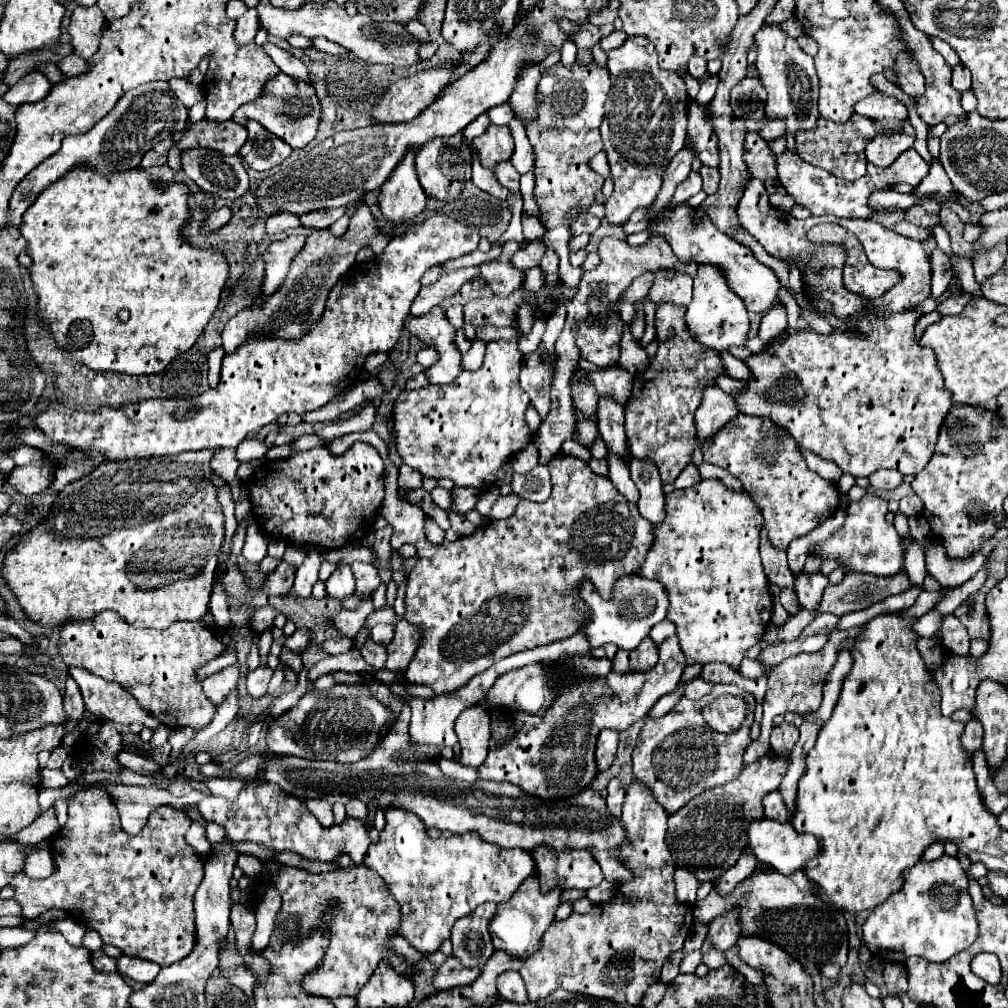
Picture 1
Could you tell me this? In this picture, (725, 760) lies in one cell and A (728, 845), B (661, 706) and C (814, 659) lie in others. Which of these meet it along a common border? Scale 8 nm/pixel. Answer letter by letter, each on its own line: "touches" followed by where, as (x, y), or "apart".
A: touches (687, 802)
B: touches (666, 713)
C: touches (745, 752)

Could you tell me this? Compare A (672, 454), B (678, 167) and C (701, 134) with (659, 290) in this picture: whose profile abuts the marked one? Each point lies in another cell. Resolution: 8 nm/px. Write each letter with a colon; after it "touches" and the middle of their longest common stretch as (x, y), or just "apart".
A: touches (672, 303)
B: apart
C: apart

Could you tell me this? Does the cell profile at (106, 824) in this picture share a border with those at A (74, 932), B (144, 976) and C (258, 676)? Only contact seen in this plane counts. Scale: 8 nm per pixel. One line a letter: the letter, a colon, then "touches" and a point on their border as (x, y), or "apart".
A: touches (77, 922)
B: touches (143, 959)
C: apart

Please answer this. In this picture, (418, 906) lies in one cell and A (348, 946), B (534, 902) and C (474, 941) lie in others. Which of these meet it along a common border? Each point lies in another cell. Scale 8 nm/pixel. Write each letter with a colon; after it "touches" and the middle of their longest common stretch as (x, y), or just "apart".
A: touches (388, 892)
B: touches (516, 889)
C: touches (470, 913)

